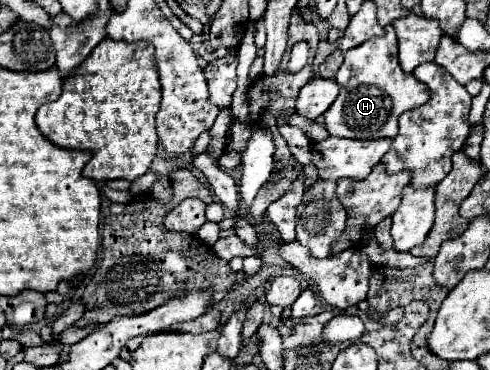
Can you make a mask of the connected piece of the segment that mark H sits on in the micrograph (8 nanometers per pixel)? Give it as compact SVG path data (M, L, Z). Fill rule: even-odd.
M391 25L385 35L371 39L357 47L359 63L343 63L337 75L341 95L325 111L325 129L333 137L347 139L393 139L397 135L397 119L401 113L411 111L429 101L431 91L411 73L403 73L397 59L397 35Z

